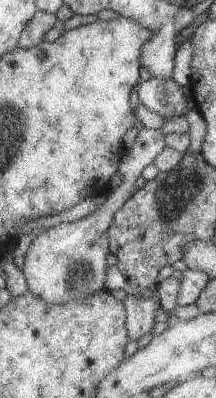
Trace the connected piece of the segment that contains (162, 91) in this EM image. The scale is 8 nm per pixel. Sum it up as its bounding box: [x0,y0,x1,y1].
[135,77,190,120]

